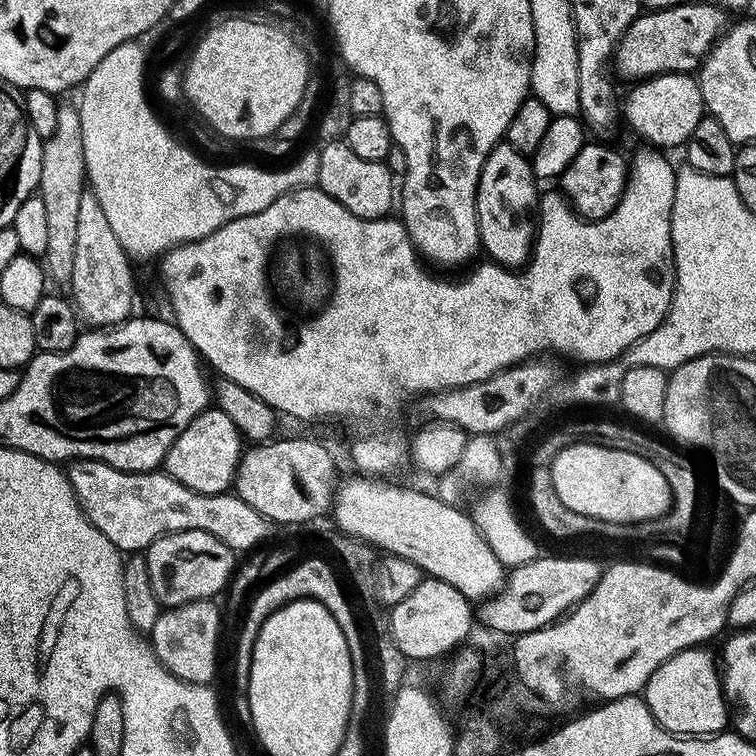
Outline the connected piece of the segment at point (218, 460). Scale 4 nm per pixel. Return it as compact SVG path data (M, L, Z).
M210 406L170 446L162 465L163 471L174 477L182 486L198 490L202 494L227 492L233 487L236 479L236 467L240 465L242 455L242 437L240 431L226 418L226 414L215 406Z

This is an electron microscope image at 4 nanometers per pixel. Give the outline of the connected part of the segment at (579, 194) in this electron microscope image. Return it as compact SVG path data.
M585 142L570 166L566 166L566 170L558 177L558 188L580 219L601 220L618 206L624 187L628 185L629 167L626 156L624 160L623 154L615 152L608 142Z

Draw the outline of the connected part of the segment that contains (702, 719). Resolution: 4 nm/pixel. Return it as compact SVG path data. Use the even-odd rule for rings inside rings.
M704 646L686 648L674 654L649 678L642 699L662 727L677 736L703 738L715 736L730 724L730 709L724 698L722 672L718 660Z

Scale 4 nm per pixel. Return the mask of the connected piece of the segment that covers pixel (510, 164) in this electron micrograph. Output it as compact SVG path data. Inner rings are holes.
M507 142L497 144L494 150L486 158L482 166L482 174L478 178L478 190L476 191L476 217L478 218L478 234L480 235L481 249L489 252L495 263L503 264L505 268L513 270L529 263L534 247L534 224L528 221L528 211L535 209L538 204L538 181L532 173L529 157L524 156L518 150L511 148Z

